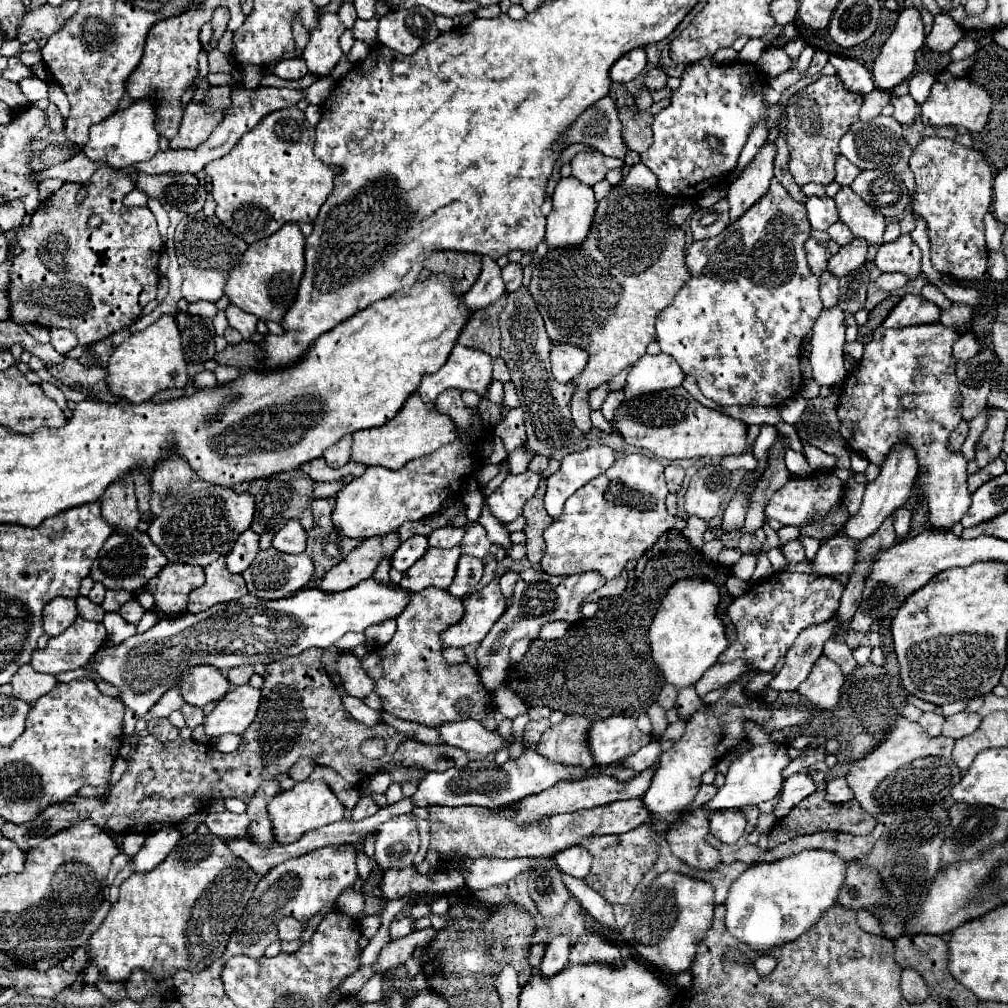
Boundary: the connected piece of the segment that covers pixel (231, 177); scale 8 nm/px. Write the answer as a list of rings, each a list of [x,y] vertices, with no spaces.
[[[297,107],[281,109],[263,117],[263,121],[259,121],[255,129],[243,135],[243,139],[239,139],[239,143],[225,157],[211,161],[205,167],[205,173],[211,179],[211,195],[217,203],[215,215],[219,217],[219,221],[229,231],[239,235],[247,245],[273,235],[289,221],[295,223],[315,221],[319,207],[333,191],[333,171],[313,155],[313,143],[315,127],[311,127],[305,121],[305,113],[299,111]]]

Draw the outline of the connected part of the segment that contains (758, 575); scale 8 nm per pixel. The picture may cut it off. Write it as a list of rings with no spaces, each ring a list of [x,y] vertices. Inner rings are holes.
[[[753,551],[753,553],[757,555],[757,569],[755,569],[755,573],[753,573],[753,581],[759,581],[759,579],[769,577],[769,575],[773,573],[773,567],[771,567],[767,555],[765,555],[763,551]]]

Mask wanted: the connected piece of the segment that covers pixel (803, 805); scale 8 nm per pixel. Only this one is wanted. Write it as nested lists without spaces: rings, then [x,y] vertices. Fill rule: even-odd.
[[[811,793],[809,797],[805,797],[799,805],[795,805],[787,817],[779,819],[777,825],[771,829],[769,835],[769,847],[773,849],[777,843],[789,841],[797,835],[811,835],[817,831],[849,831],[855,835],[865,835],[871,833],[875,827],[875,817],[867,811],[863,811],[863,807],[857,801],[849,801],[849,803],[841,803],[841,805],[833,805],[829,801],[825,801],[825,793]]]

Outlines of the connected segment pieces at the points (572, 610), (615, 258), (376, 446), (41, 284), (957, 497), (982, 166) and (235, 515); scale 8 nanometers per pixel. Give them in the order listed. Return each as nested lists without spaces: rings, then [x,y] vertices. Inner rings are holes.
[[[525,569],[519,575],[519,581],[515,585],[515,591],[513,591],[513,597],[507,605],[505,615],[501,615],[495,621],[489,635],[477,647],[475,671],[479,673],[481,683],[489,691],[493,691],[501,683],[505,683],[507,671],[511,667],[511,661],[509,661],[511,645],[519,639],[531,639],[531,641],[537,639],[541,627],[547,623],[553,623],[559,619],[577,621],[581,617],[581,605],[585,603],[585,599],[593,591],[597,591],[603,583],[605,583],[605,579],[599,573],[579,573],[579,575],[567,575],[567,577],[553,577],[553,575],[547,575],[545,571]]]
[[[633,165],[627,179],[611,189],[611,195],[597,203],[597,213],[591,225],[591,233],[579,247],[565,247],[561,251],[549,249],[545,259],[533,261],[533,279],[529,291],[537,303],[537,309],[545,321],[547,333],[553,341],[569,341],[589,351],[589,363],[581,375],[575,377],[575,397],[571,401],[573,421],[579,431],[591,431],[587,391],[611,381],[619,371],[633,365],[651,341],[655,341],[655,317],[673,303],[675,293],[691,279],[685,267],[685,233],[675,227],[667,215],[667,203],[663,203],[657,189],[657,177],[645,165]]]
[[[419,393],[407,399],[405,407],[399,409],[399,415],[387,421],[383,427],[371,431],[357,431],[353,435],[351,459],[365,465],[381,465],[387,469],[401,469],[407,461],[435,453],[439,447],[457,441],[455,421],[449,415],[435,411],[433,403],[423,403]]]
[[[101,167],[93,173],[89,185],[87,185],[87,195],[85,199],[79,203],[77,201],[77,193],[79,193],[79,185],[77,183],[65,183],[59,191],[55,191],[49,199],[45,199],[41,203],[41,207],[33,213],[31,217],[31,223],[19,231],[19,237],[17,237],[17,243],[21,245],[21,255],[17,255],[13,259],[13,269],[11,269],[11,283],[9,283],[9,301],[11,301],[11,319],[15,323],[37,323],[37,325],[43,325],[43,327],[63,327],[63,329],[69,329],[77,335],[77,341],[79,345],[91,345],[95,341],[99,341],[101,337],[105,337],[107,333],[113,333],[113,331],[119,331],[121,327],[129,327],[141,313],[141,309],[145,307],[145,303],[153,301],[155,295],[157,295],[157,261],[159,261],[159,255],[161,255],[161,237],[159,237],[159,229],[157,229],[157,221],[151,213],[149,207],[125,207],[121,203],[121,199],[135,189],[135,183],[131,181],[129,175],[119,175],[115,173],[113,169],[109,167]],[[91,215],[99,215],[103,219],[103,223],[97,227],[97,229],[89,229],[87,227],[87,219]]]
[[[941,323],[907,329],[879,327],[865,345],[865,355],[857,369],[845,381],[837,407],[841,437],[871,463],[881,465],[891,447],[901,439],[915,447],[919,467],[925,469],[919,489],[929,501],[929,523],[935,529],[947,531],[971,507],[965,473],[967,461],[961,453],[947,449],[949,433],[961,423],[961,395],[951,359],[951,347],[957,337],[957,331]]]
[[[927,137],[919,143],[919,147],[913,151],[909,159],[911,171],[915,175],[917,193],[915,193],[915,205],[913,209],[925,217],[929,225],[929,243],[931,243],[931,263],[933,267],[959,281],[977,281],[983,279],[987,273],[987,257],[989,251],[985,247],[985,235],[983,235],[983,217],[991,211],[993,203],[993,171],[987,165],[987,161],[977,153],[975,149],[963,147],[951,139],[939,139],[939,137]]]
[[[207,487],[199,491],[189,491],[179,497],[173,505],[165,507],[159,517],[147,529],[151,541],[161,549],[161,553],[175,563],[189,563],[207,567],[211,561],[227,555],[237,541],[237,537],[249,529],[255,515],[255,499],[249,493],[237,495],[227,487]]]

